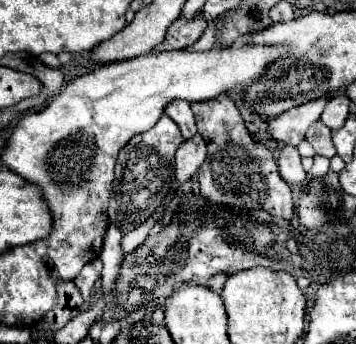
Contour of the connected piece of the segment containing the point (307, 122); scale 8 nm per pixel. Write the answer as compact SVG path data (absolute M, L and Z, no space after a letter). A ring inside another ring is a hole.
M331 94L317 98L315 102L307 102L305 106L297 106L295 110L287 110L287 114L281 114L279 118L273 118L273 122L269 124L271 138L275 142L297 146L305 138L307 128L319 120L329 100L331 100Z

